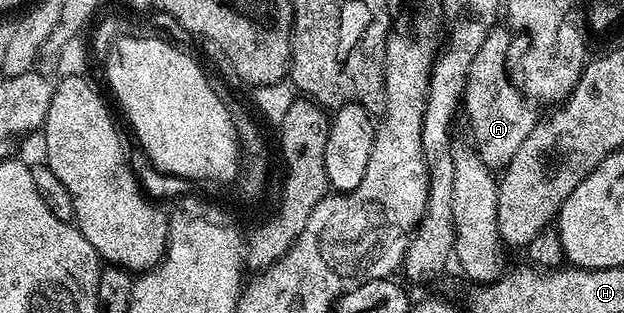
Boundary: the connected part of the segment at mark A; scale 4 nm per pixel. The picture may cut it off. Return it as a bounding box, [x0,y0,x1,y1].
[462,31,538,171]

